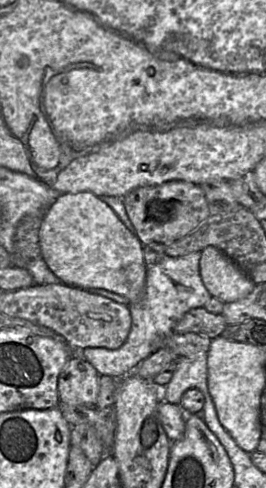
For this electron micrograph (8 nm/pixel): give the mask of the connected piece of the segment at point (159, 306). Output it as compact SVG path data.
M201 251L191 252L181 257L164 257L156 264L147 265L143 296L127 306L131 314L131 328L125 342L117 349L87 347L80 355L87 360L99 375L122 379L150 354L163 348L163 339L174 331L174 326L182 316L193 308L203 307L212 297L204 286L199 260Z

